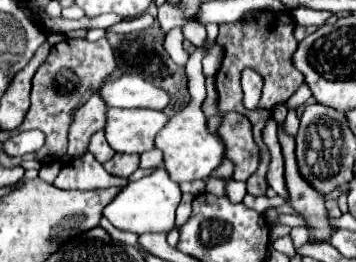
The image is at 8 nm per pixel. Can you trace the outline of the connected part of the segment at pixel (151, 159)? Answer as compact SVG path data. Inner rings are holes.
M153 149L140 155L140 168L147 169L163 166L163 153L159 149Z

